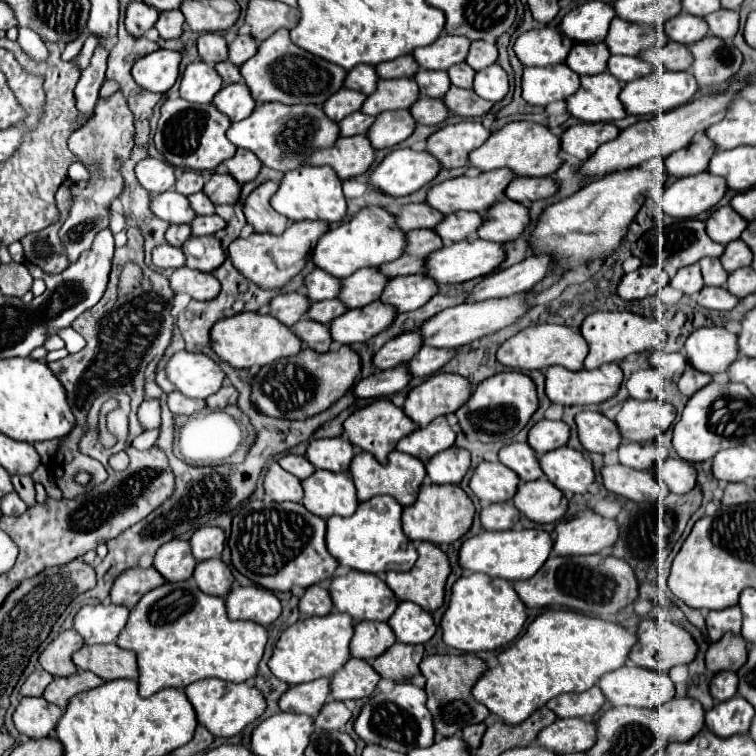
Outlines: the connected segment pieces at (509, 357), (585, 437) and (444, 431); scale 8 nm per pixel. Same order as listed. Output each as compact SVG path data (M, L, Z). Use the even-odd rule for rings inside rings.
M540 324L540 326L530 326L516 336L508 338L496 352L498 362L502 362L508 368L514 370L542 370L548 366L564 366L568 370L580 370L582 362L588 354L588 344L582 338L582 334L570 330L568 326L558 326L558 324Z
M584 410L576 414L574 420L578 426L580 444L588 452L608 454L620 446L622 436L618 432L618 426L612 420L608 420L604 414L594 410Z
M438 416L426 428L418 428L416 432L402 438L396 448L426 464L426 460L430 460L434 454L450 448L454 444L454 438L456 434L446 422L446 418Z

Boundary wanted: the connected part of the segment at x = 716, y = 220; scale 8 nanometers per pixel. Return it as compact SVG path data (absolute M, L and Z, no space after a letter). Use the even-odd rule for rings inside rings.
M720 206L706 220L706 232L708 232L708 236L712 240L716 240L718 244L726 246L732 240L740 238L740 234L746 228L746 224L748 222L742 220L742 216L738 216L730 206Z

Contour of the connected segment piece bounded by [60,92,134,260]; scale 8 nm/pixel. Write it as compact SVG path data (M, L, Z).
M116 92L108 100L100 100L94 110L94 118L86 122L80 130L76 130L70 140L68 148L84 160L90 178L84 184L72 186L72 206L68 212L66 222L60 228L60 240L66 248L68 260L76 260L82 250L88 250L96 232L108 226L108 208L114 198L120 196L124 188L124 180L120 176L120 164L130 156L130 150L134 146L134 118L128 110L126 98Z

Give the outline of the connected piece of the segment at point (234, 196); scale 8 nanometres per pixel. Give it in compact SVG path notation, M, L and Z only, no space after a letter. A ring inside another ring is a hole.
M214 172L204 184L204 194L214 204L234 204L240 198L240 184L234 184L234 178L230 174Z

